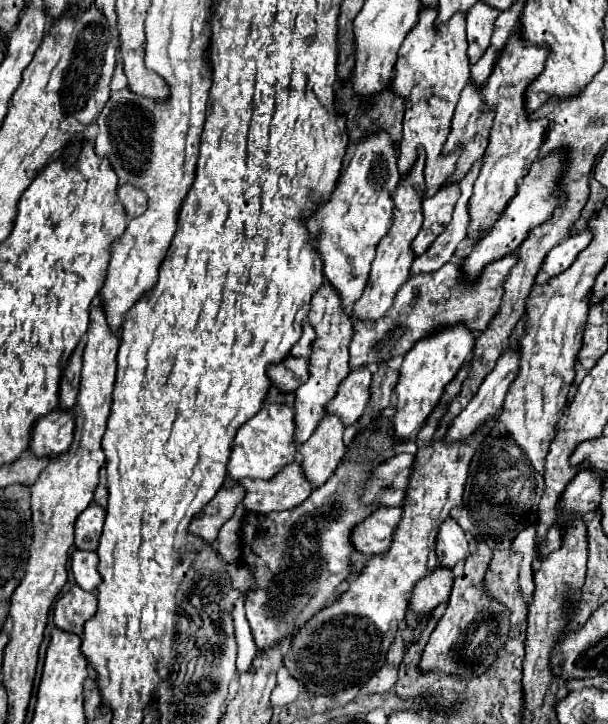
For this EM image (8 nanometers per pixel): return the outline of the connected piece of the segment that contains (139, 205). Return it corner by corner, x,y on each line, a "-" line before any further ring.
122,185
118,189
118,199
124,205
128,219
140,217
140,213
144,213
146,207
148,207
148,201
144,197
144,191
142,189
136,189
134,185

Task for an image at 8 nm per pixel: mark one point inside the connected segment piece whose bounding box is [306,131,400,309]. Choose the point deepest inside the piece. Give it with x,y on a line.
359,213

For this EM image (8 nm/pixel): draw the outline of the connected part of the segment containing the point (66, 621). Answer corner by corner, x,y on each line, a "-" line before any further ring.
74,585
64,597
60,597
54,605
54,625
62,631
70,631
82,637
84,623
96,613
96,595
82,591

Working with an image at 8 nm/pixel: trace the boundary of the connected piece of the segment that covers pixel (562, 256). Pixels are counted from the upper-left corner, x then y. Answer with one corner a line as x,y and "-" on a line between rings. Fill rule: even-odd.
580,231
576,235
570,235
566,237
560,245
552,247
546,257
544,257
544,263
542,263
542,271
548,275
548,277
554,277
562,271
566,271
572,261
576,259
576,255
588,247
588,241
592,239
592,233
590,231

